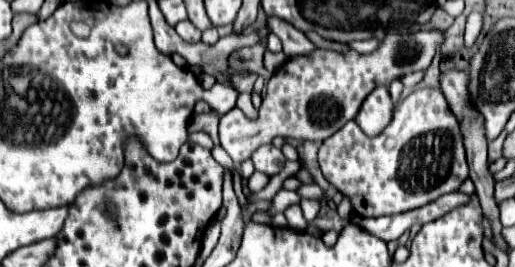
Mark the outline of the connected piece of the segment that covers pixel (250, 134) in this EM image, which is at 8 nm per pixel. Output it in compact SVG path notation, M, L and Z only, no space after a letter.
M420 30L416 34L388 34L378 50L372 54L358 54L350 50L348 54L338 54L330 50L314 50L308 56L294 56L288 58L270 78L270 90L266 92L262 106L258 110L258 118L250 120L240 108L232 108L228 114L220 118L220 144L230 154L234 164L240 164L250 158L250 154L262 146L270 144L272 138L300 138L300 140L326 140L332 134L336 134L348 120L352 120L364 102L364 98L380 84L388 84L394 78L400 78L408 72L420 72L430 66L438 46L442 42L442 34L438 30Z

